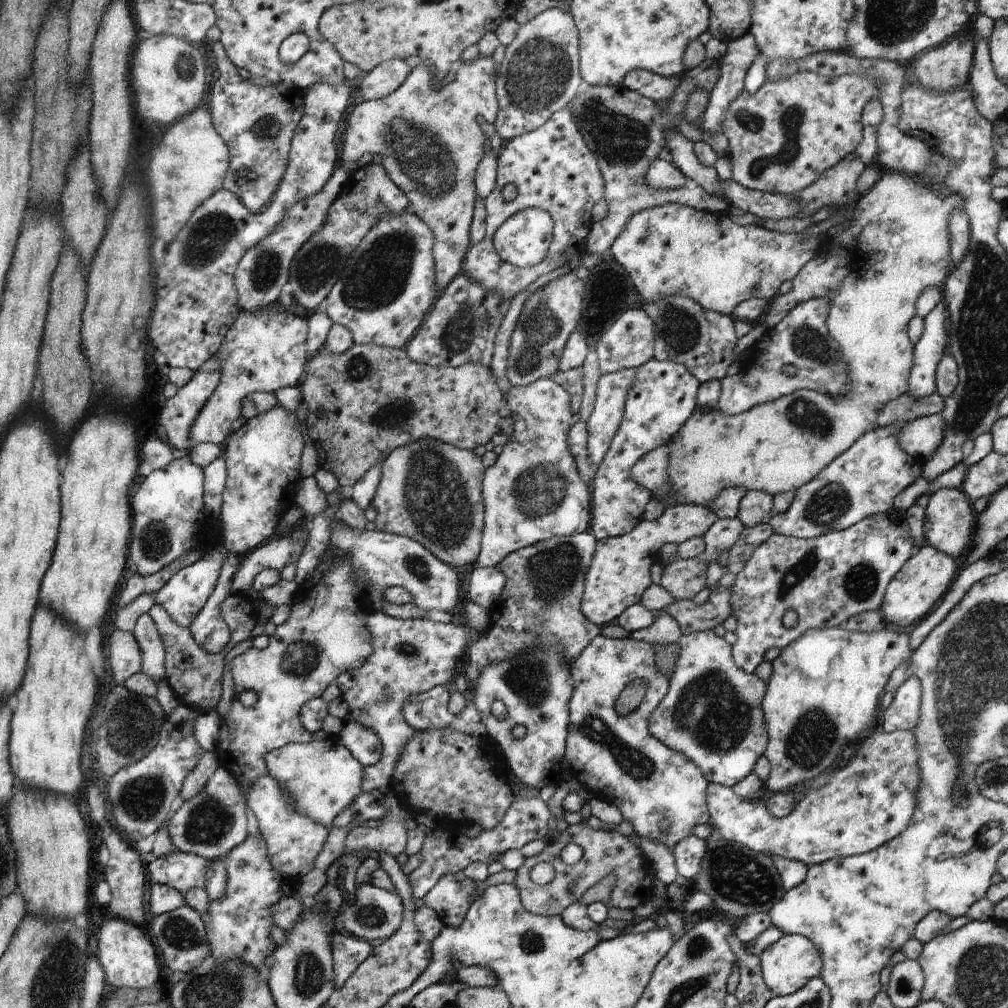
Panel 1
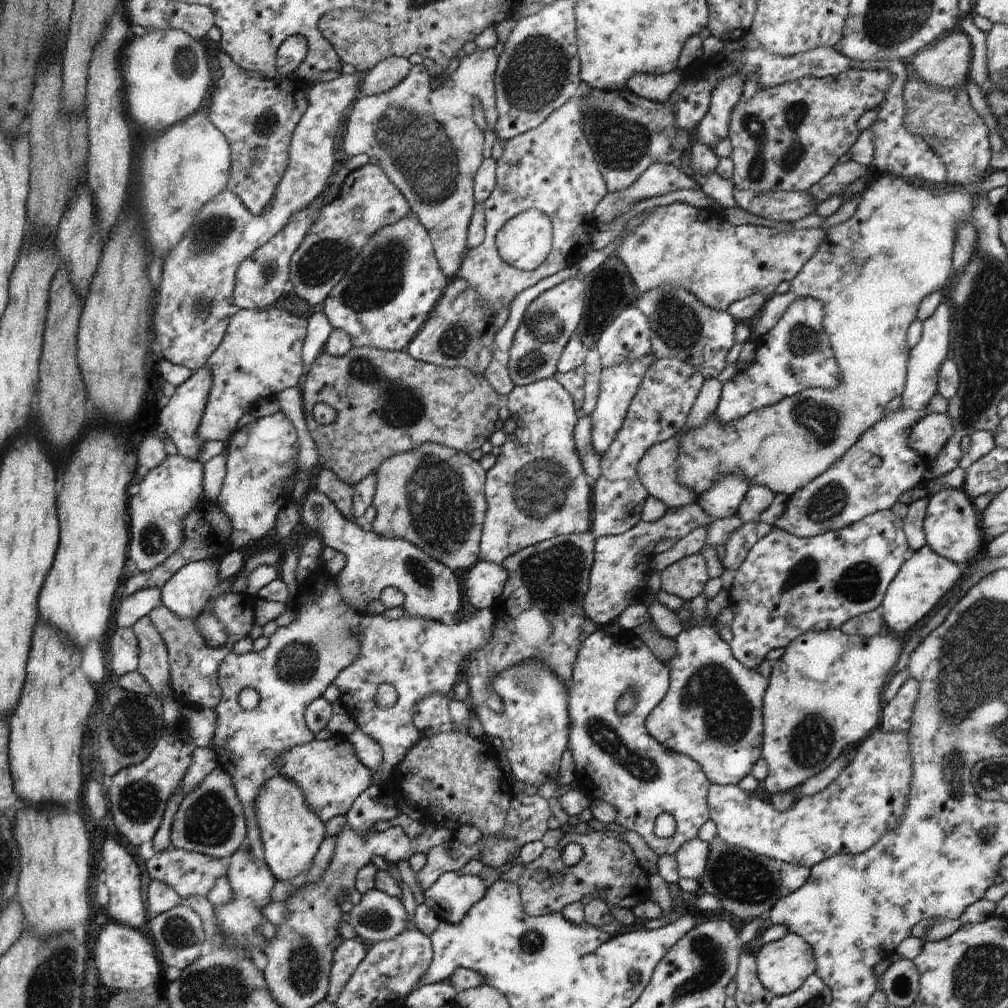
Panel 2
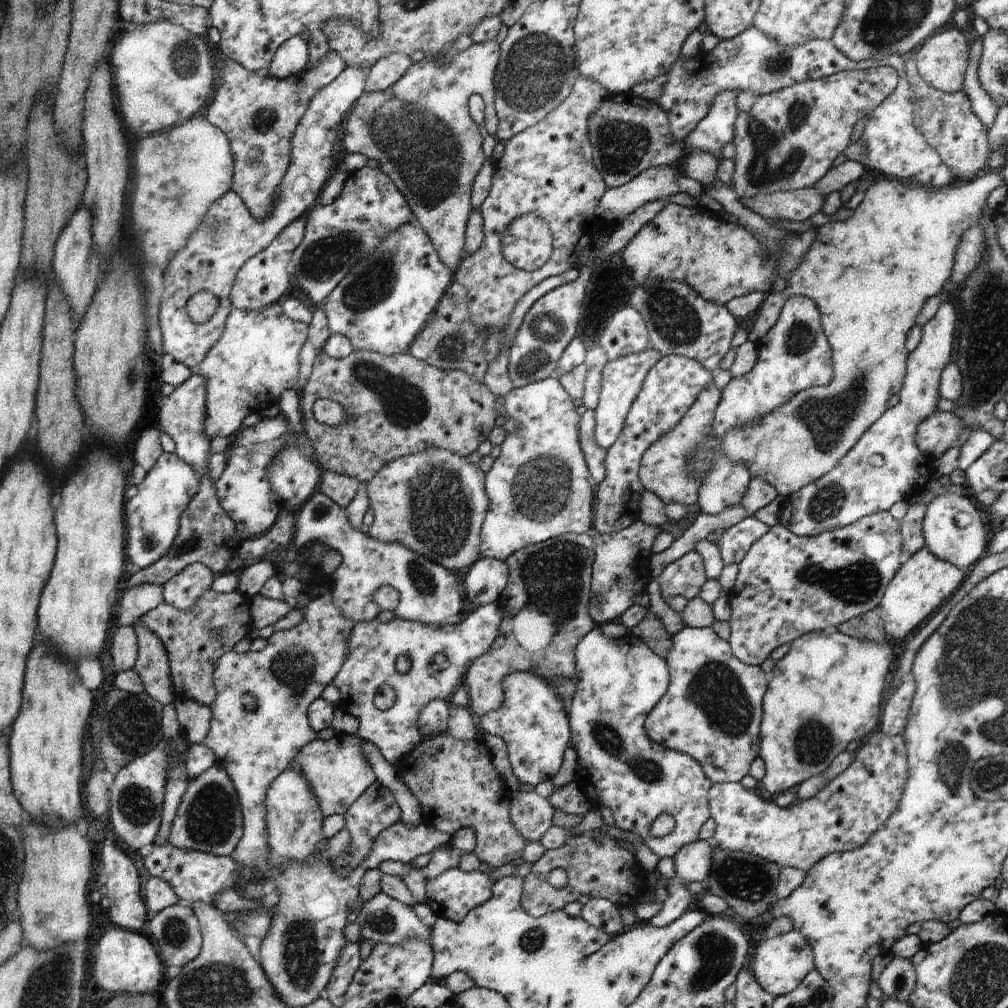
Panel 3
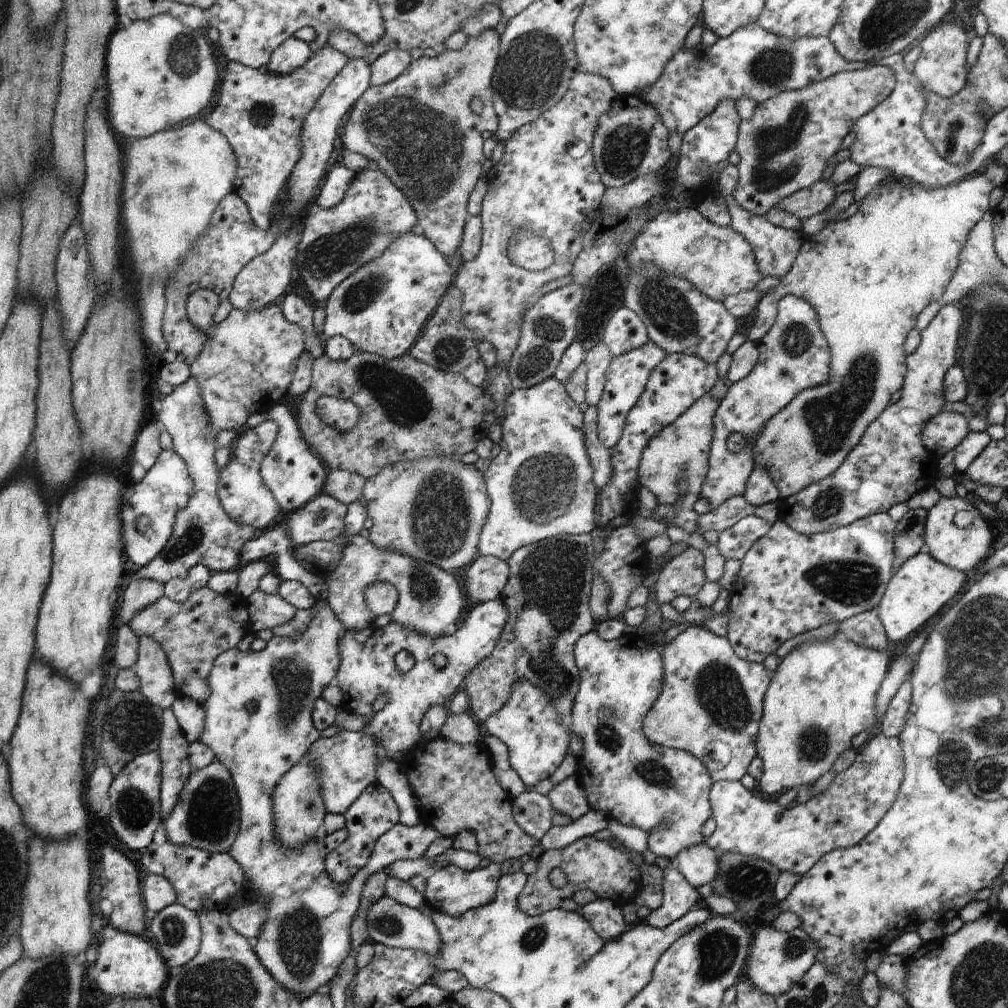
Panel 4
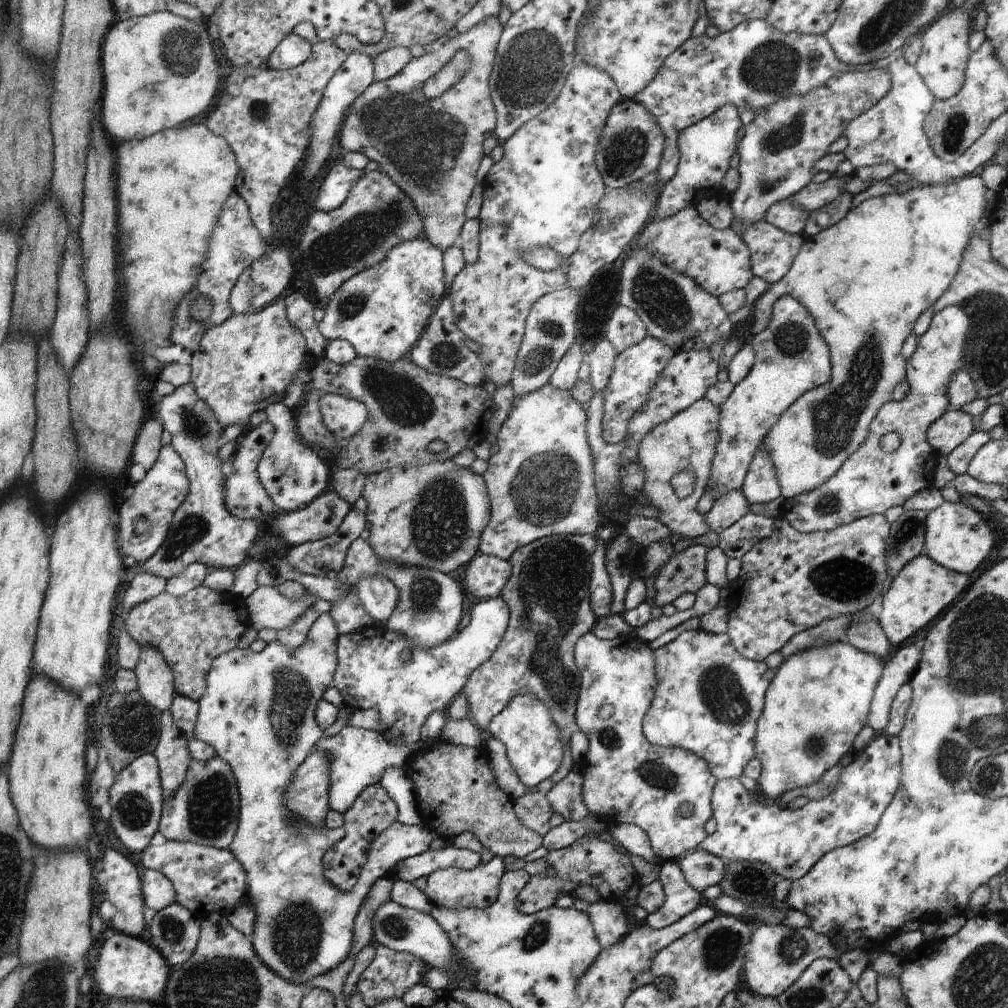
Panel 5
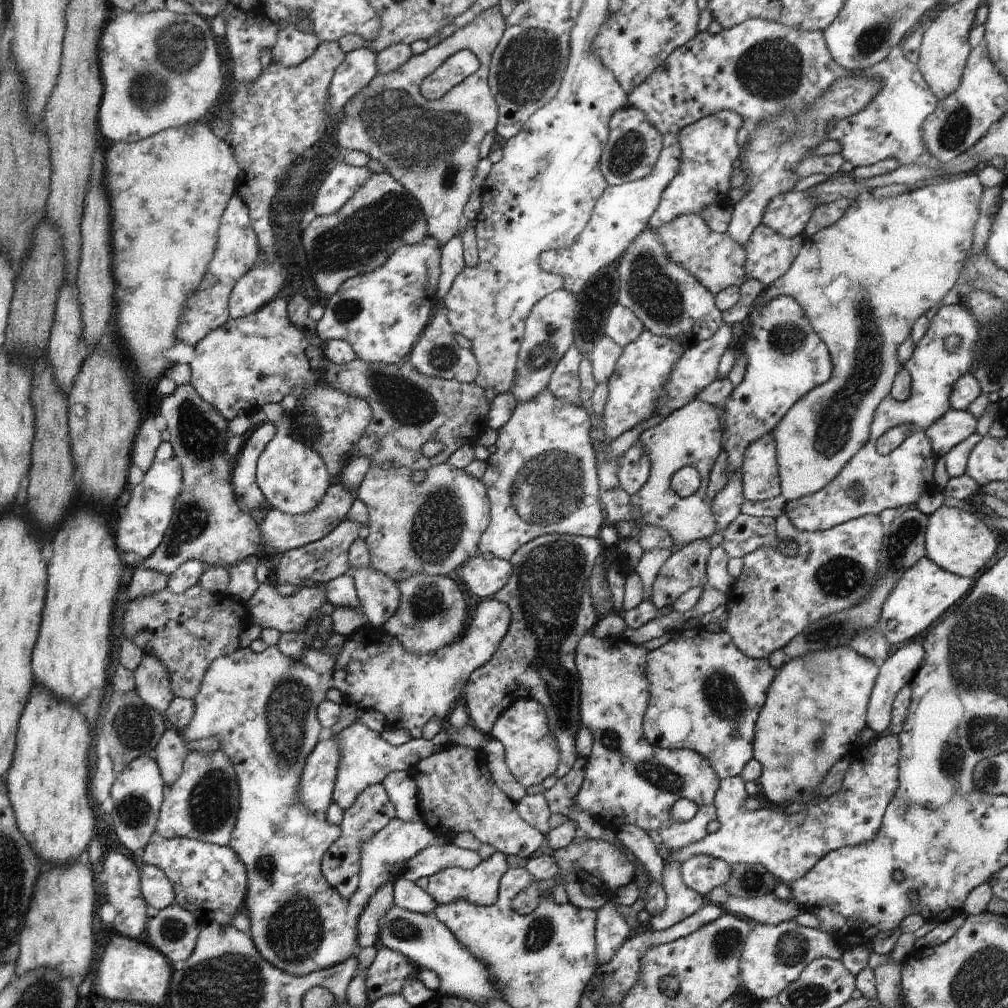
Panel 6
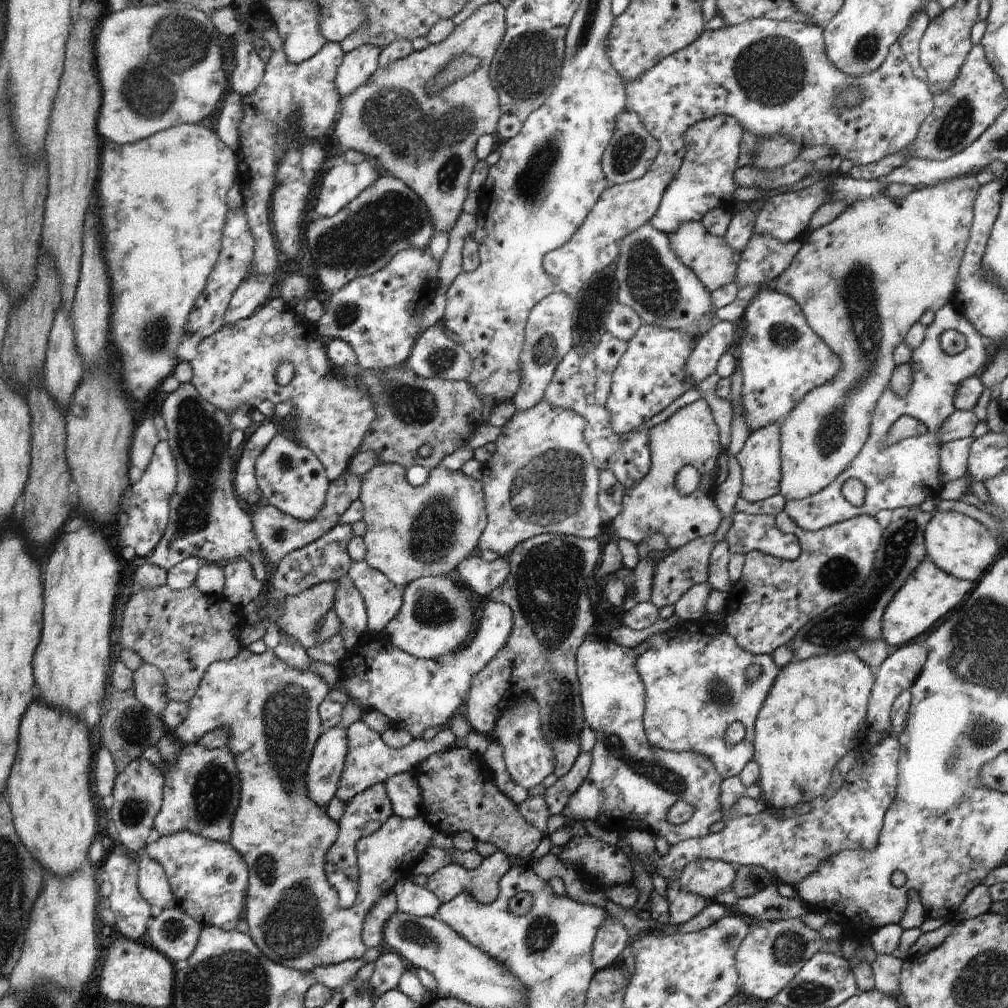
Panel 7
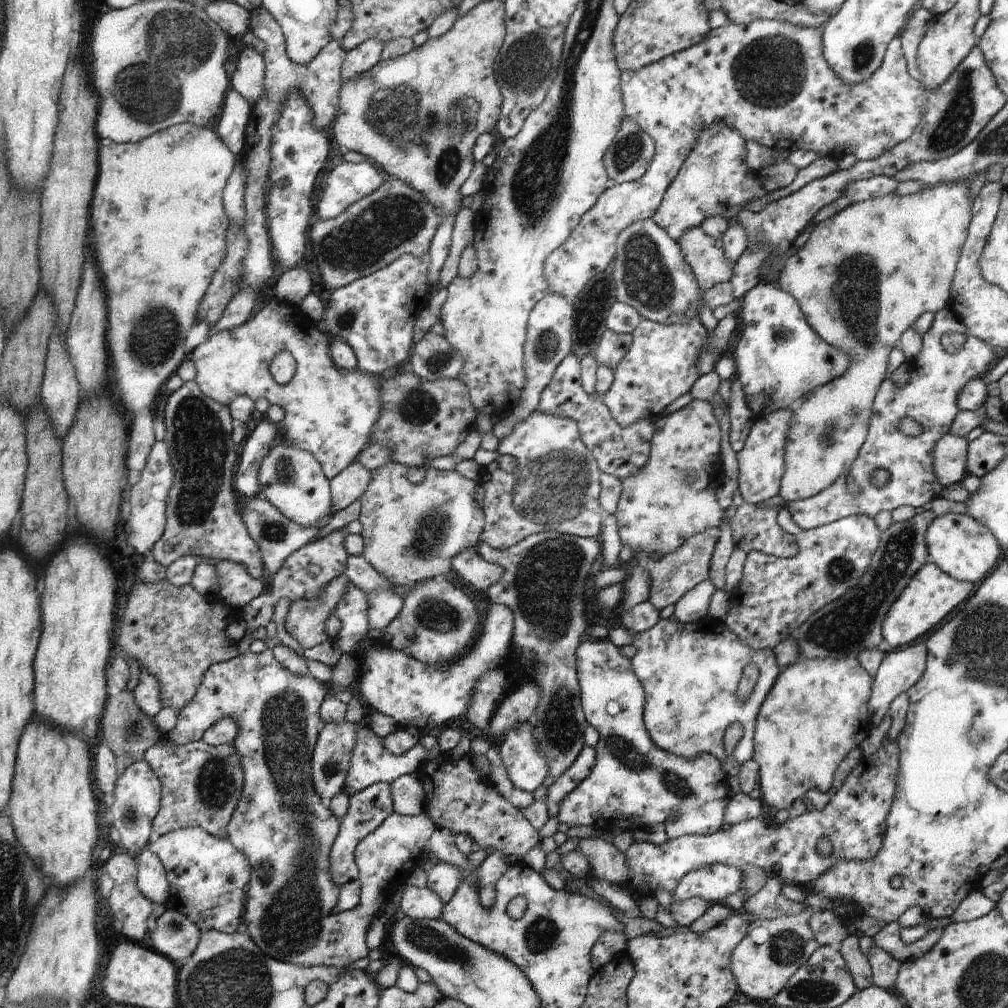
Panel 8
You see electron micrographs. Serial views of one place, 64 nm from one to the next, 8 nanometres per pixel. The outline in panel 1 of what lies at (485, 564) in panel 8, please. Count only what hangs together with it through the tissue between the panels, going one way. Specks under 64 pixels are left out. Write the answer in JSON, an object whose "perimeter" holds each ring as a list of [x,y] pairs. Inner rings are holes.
{"perimeter":[[[478,566],[470,576],[466,598],[483,609],[490,610],[497,605],[504,584],[506,584],[504,574],[498,572],[496,567],[482,568]]]}

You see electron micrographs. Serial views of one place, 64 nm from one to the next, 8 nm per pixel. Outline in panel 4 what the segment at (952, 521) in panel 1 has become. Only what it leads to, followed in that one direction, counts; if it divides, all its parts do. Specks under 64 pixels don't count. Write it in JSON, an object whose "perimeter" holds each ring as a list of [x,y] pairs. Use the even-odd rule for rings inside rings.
{"perimeter":[[[963,492],[954,497],[942,496],[930,510],[927,510],[925,519],[925,550],[938,562],[966,573],[974,570],[984,558],[987,558],[992,540],[994,540],[991,517],[974,498],[966,496]],[[958,512],[970,512],[972,524],[964,529],[958,528],[954,523],[954,516]]]}

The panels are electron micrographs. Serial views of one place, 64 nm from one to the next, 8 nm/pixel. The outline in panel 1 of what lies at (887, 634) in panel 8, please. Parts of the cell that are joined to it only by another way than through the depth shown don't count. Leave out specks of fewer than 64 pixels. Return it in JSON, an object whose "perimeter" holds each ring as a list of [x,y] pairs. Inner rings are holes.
{"perimeter":[[[924,544],[916,549],[910,560],[902,566],[892,578],[885,590],[880,612],[888,627],[904,629],[914,622],[925,618],[930,608],[948,592],[955,579],[959,576],[960,570],[956,566],[956,560],[944,552],[938,552],[934,546]]]}

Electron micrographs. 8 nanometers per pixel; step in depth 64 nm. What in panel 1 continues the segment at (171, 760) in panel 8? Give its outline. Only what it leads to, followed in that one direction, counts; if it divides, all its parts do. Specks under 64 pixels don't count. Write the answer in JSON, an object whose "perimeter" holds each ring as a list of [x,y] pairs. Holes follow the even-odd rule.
{"perimeter":[[[221,766],[214,772],[214,776],[206,782],[206,788],[200,790],[194,798],[184,801],[174,816],[170,818],[170,822],[168,822],[170,840],[176,850],[198,855],[209,861],[227,856],[232,848],[242,844],[249,836],[248,830],[246,830],[246,806],[245,797],[240,792],[236,777]]]}

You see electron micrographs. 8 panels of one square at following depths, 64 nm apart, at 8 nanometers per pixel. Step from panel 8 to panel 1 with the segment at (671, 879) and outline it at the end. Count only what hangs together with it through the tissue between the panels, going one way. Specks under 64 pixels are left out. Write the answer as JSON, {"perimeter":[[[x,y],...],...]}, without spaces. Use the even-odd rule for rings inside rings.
{"perimeter":[[[913,731],[871,732],[867,734],[856,756],[849,763],[842,762],[833,770],[828,782],[821,788],[810,790],[784,818],[774,818],[764,802],[740,798],[732,787],[710,782],[706,788],[706,800],[715,833],[730,842],[743,844],[762,854],[776,854],[780,858],[798,860],[807,866],[820,864],[831,858],[861,855],[880,848],[889,840],[904,834],[912,822],[916,808],[916,790],[920,786],[920,766],[916,754],[916,738]]]}

